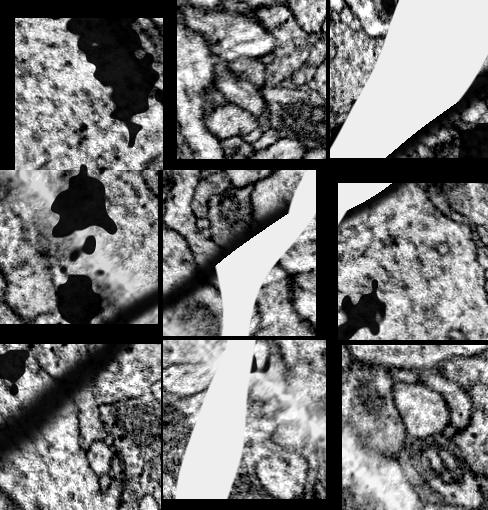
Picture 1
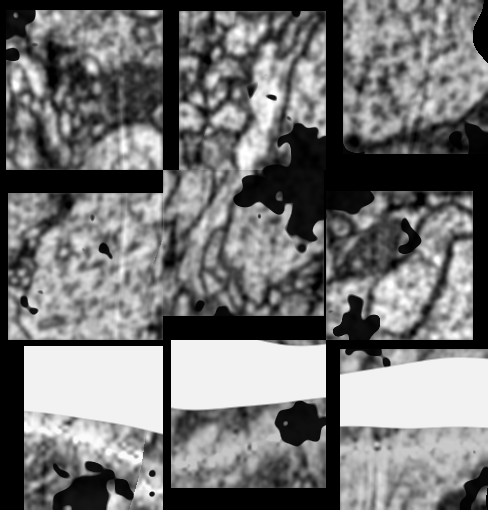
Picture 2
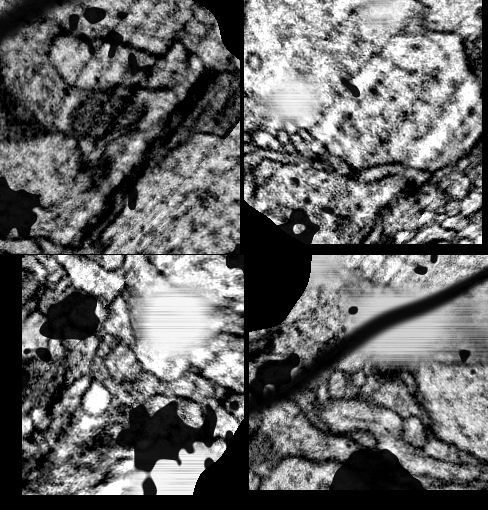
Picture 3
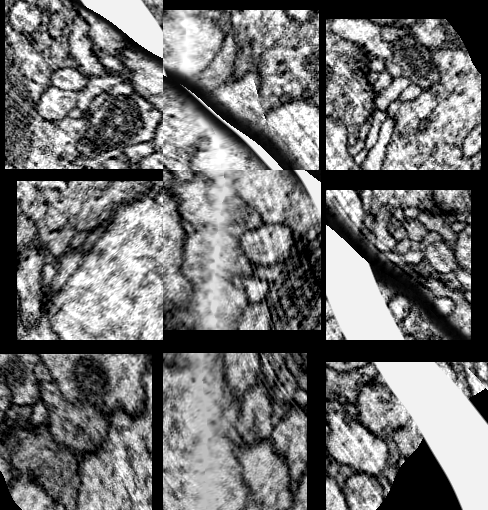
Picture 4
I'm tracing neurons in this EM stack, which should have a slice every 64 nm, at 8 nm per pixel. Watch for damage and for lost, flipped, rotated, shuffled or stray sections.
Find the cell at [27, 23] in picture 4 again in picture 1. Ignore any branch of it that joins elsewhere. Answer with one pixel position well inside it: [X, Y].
[284, 474]

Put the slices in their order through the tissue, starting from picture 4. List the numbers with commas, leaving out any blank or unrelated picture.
4, 1, 2, 3

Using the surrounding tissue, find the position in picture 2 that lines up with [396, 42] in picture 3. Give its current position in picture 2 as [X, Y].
[145, 249]

